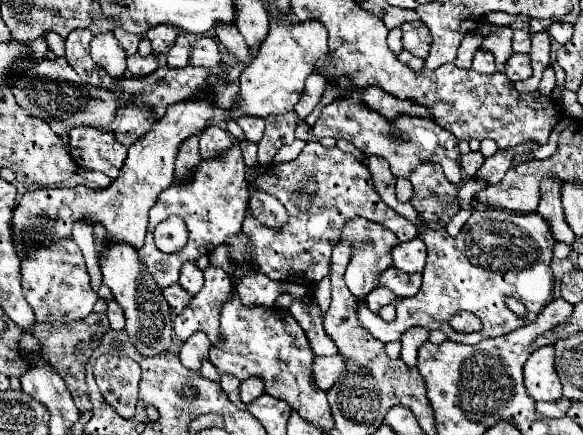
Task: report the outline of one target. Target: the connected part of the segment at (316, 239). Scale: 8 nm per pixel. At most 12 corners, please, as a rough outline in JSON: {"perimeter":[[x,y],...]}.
{"perimeter":[[308,142],[252,182],[288,212],[242,230],[270,280],[328,276],[344,224],[366,218],[400,242],[418,228],[372,190],[364,164]]}

